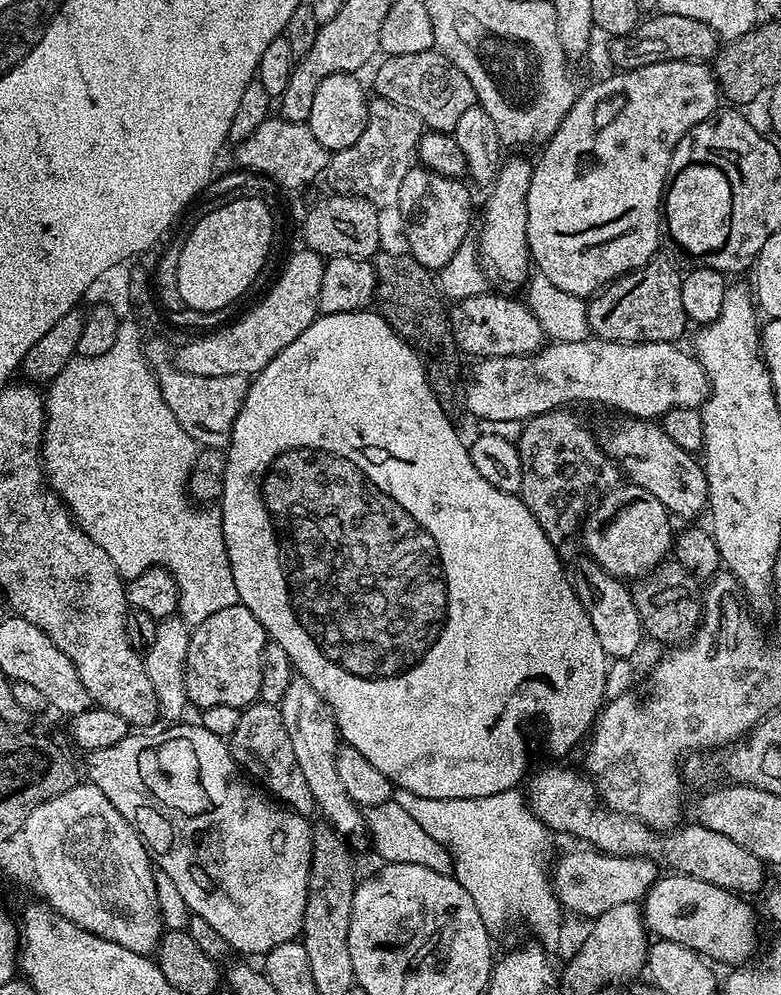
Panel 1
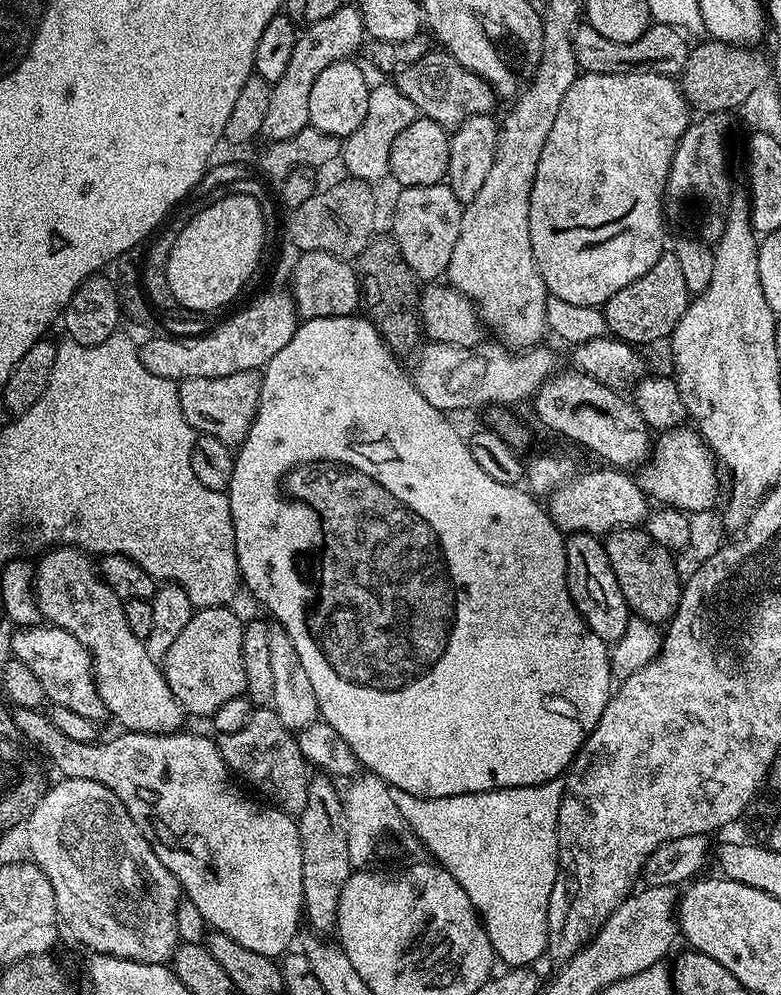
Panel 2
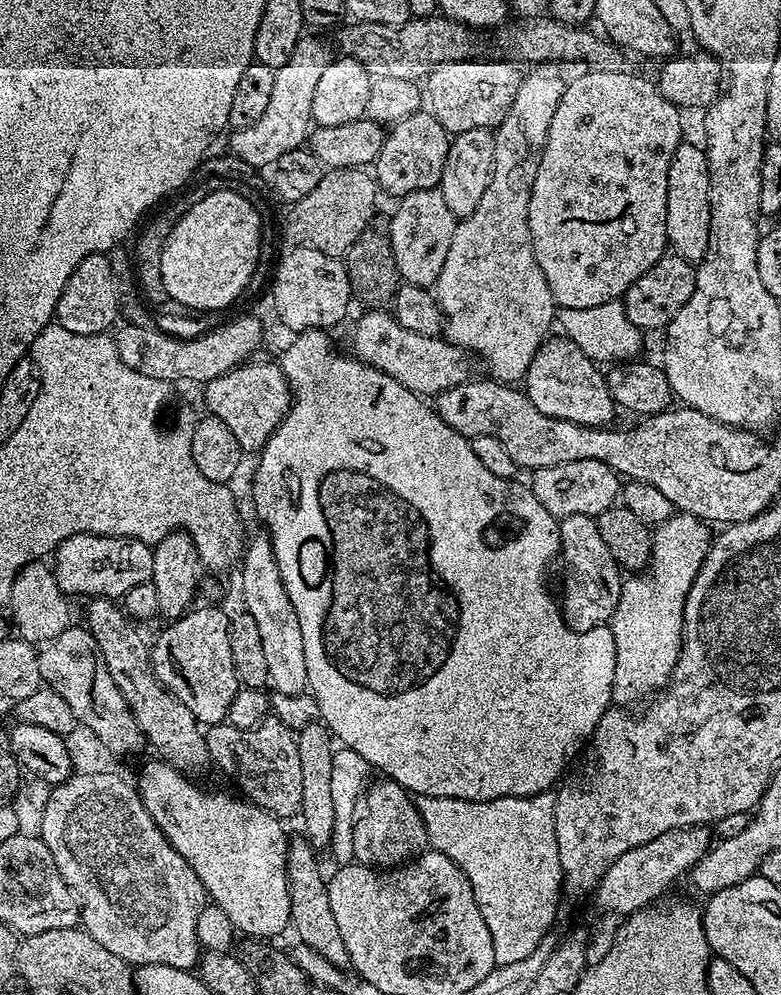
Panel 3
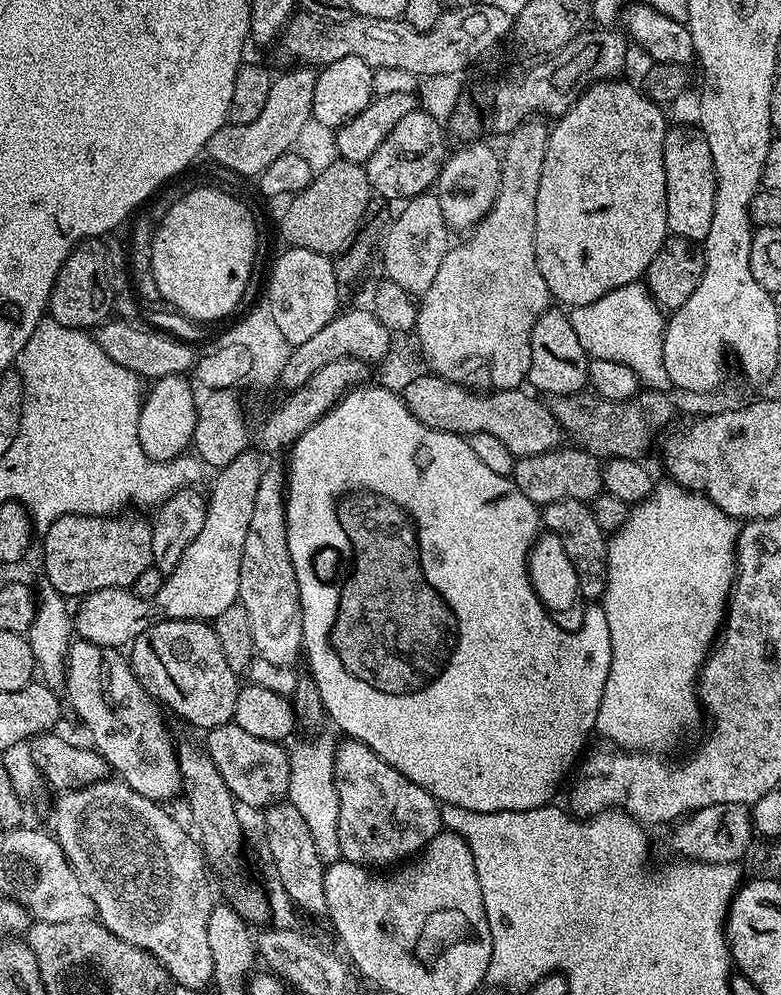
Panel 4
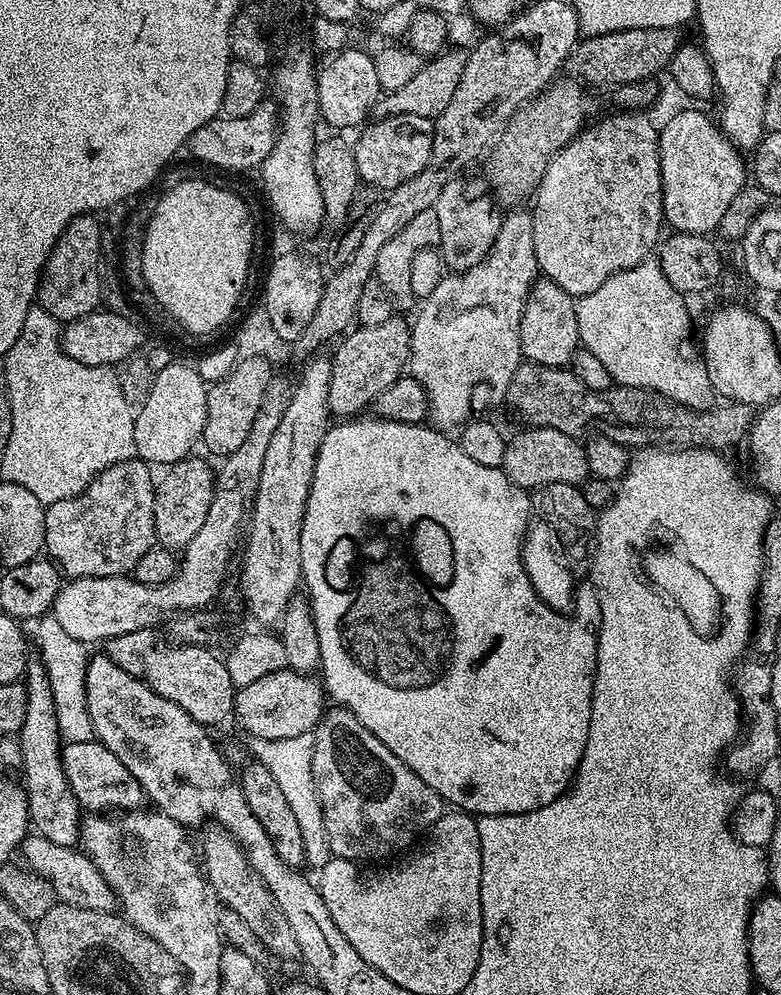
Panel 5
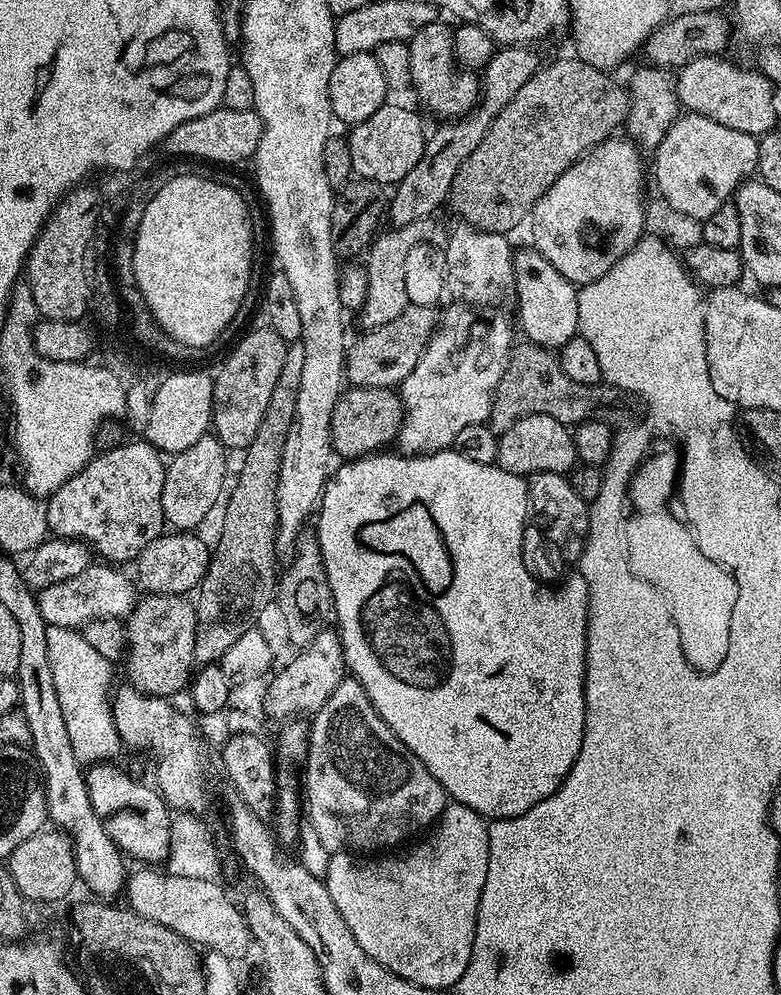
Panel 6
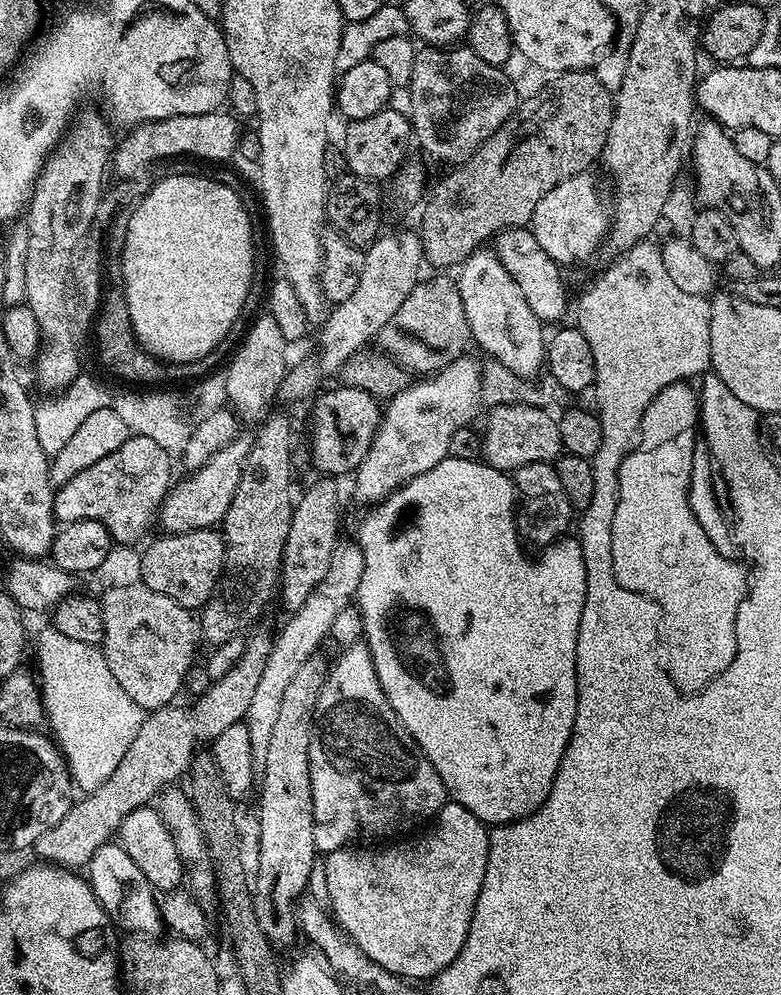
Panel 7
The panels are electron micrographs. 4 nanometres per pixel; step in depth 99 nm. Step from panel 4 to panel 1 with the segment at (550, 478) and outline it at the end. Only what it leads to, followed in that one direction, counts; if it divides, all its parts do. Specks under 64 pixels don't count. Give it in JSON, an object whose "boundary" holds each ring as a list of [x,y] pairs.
{"boundary":[[[631,482],[625,485],[625,488],[611,489],[589,511],[582,525],[582,537],[591,559],[598,561],[611,576],[628,582],[647,576],[652,569],[665,563],[667,556],[664,555],[667,552],[669,555],[674,548],[674,520],[654,494]]]}

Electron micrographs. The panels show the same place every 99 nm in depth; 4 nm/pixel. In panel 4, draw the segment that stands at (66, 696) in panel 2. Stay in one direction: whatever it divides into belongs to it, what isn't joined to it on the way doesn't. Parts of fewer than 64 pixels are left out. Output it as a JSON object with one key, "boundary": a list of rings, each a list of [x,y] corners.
{"boundary":[[[73,639],[68,650],[67,671],[64,673],[62,688],[64,692],[68,691],[68,700],[76,711],[75,719],[89,728],[93,734],[96,751],[103,756],[119,779],[129,784],[138,794],[157,802],[169,802],[168,800],[174,799],[176,795],[181,795],[180,768],[176,765],[176,744],[168,737],[168,728],[164,725],[165,713],[161,705],[153,700],[138,682],[123,651],[98,646],[89,640]]]}

